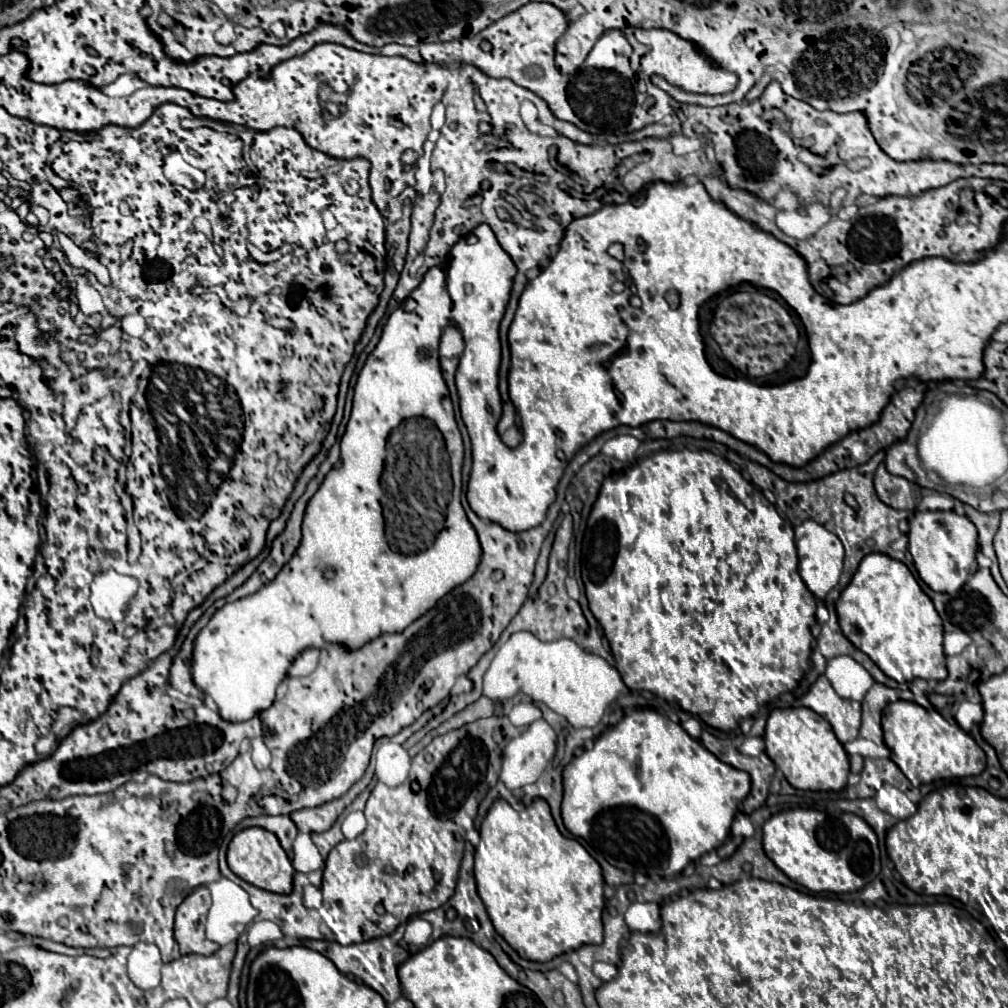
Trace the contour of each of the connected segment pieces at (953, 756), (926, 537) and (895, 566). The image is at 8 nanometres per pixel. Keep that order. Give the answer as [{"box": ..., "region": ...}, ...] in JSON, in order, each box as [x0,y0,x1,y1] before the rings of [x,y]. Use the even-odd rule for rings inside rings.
[{"box":[883,700,987,786],"region":[[[899,700],[893,704],[887,704],[883,710],[883,732],[887,732],[885,738],[885,746],[891,750],[891,760],[901,768],[901,772],[909,778],[909,782],[913,786],[921,786],[921,784],[929,784],[935,780],[949,780],[949,778],[965,778],[965,776],[975,776],[983,772],[983,766],[987,764],[987,758],[983,754],[983,750],[975,744],[975,740],[961,730],[957,724],[949,724],[939,712],[929,712],[927,708],[915,704],[915,702],[907,702],[907,700]]]},{"box":[909,512,977,592],"region":[[[915,512],[909,520],[909,552],[919,578],[935,592],[955,592],[967,580],[977,552],[977,528],[967,516],[949,512]]]},{"box":[837,554,947,683],"region":[[[867,554],[863,562],[859,564],[853,580],[849,586],[841,592],[837,600],[837,616],[839,616],[839,626],[845,638],[865,652],[883,674],[893,678],[895,682],[909,683],[915,678],[923,680],[945,680],[947,678],[947,668],[945,668],[945,652],[943,652],[943,624],[933,608],[931,598],[921,590],[917,584],[915,576],[909,572],[909,568],[893,560],[885,554]],[[853,624],[859,628],[859,634],[853,634]]]}]

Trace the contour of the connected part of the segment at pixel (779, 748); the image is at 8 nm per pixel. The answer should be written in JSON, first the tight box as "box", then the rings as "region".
{"box":[765,708,849,792],"region":[[[809,708],[773,710],[765,728],[765,752],[793,788],[839,792],[847,786],[849,756],[837,740],[831,724]]]}

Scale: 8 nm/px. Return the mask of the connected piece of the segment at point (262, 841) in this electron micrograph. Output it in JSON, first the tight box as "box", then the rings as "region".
{"box":[227,828,293,894],"region":[[[245,828],[237,832],[229,844],[227,850],[227,862],[229,868],[245,882],[275,892],[275,894],[289,894],[293,890],[293,866],[291,860],[287,858],[285,850],[279,846],[279,840],[275,834],[263,830],[263,828]]]}

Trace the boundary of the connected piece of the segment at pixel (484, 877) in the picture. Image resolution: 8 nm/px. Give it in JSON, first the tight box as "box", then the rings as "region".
{"box":[475,798,603,962],"region":[[[497,798],[479,832],[485,846],[475,854],[479,898],[497,934],[523,960],[549,962],[583,942],[603,942],[603,870],[575,838],[565,838],[559,832],[543,798],[521,812]]]}

